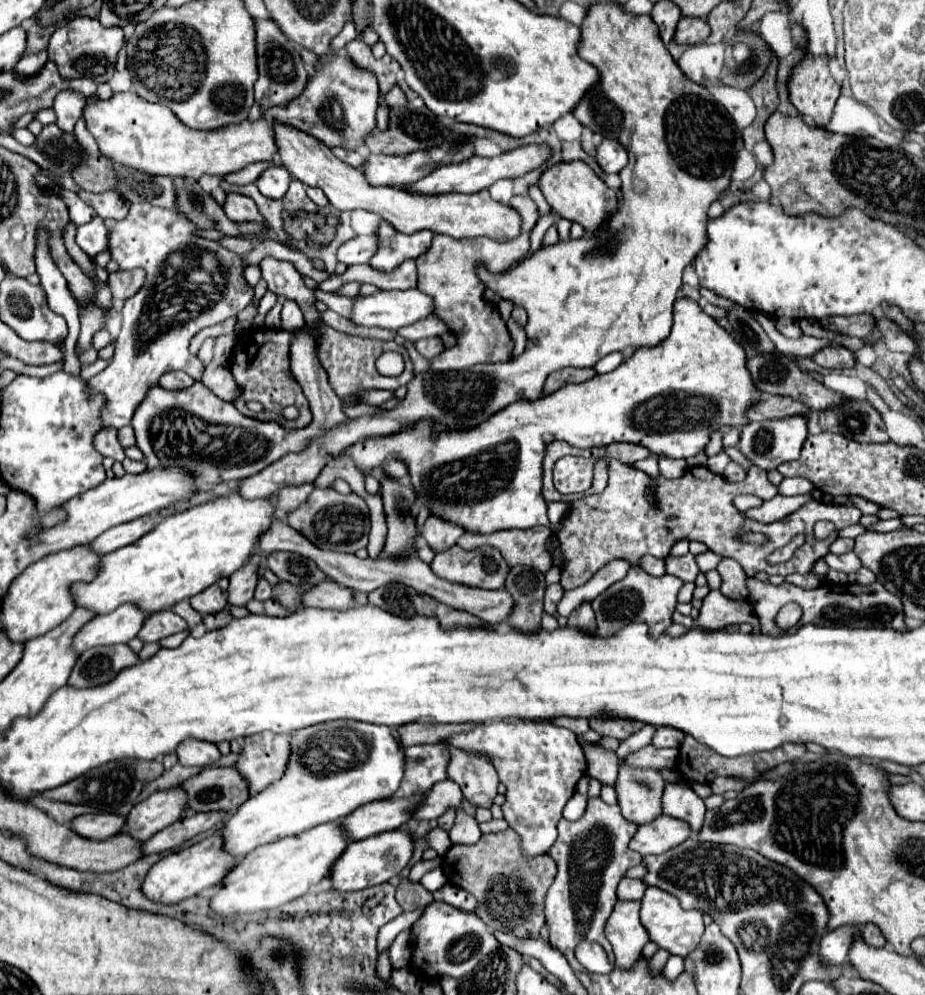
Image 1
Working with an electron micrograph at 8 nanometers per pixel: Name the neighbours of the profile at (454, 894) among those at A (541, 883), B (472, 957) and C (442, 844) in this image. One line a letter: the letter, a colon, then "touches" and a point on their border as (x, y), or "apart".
A: touches (466, 891)
B: touches (453, 906)
C: apart

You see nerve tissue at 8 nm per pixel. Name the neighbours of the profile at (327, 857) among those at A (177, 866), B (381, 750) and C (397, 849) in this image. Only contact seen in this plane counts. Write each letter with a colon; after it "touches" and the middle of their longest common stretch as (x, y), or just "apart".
A: touches (231, 869)
B: touches (289, 836)
C: touches (338, 858)

